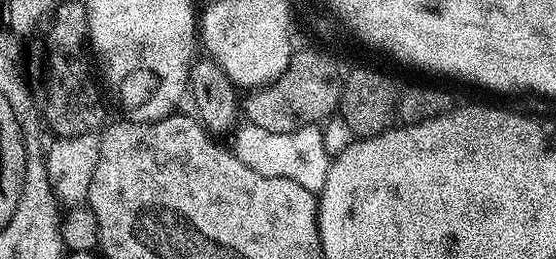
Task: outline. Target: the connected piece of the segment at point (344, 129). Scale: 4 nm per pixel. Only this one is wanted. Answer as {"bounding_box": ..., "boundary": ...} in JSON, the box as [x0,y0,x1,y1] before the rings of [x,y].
{"bounding_box":[232,117,355,193],"boundary":[[[339,117],[324,120],[322,127],[314,125],[291,133],[267,133],[267,129],[259,129],[259,125],[245,121],[232,135],[232,153],[247,165],[247,169],[255,169],[255,173],[263,173],[263,177],[287,177],[287,181],[295,181],[295,185],[303,185],[303,189],[314,193],[319,193],[327,181],[331,157],[343,153],[343,149],[355,141],[347,121]]]}

